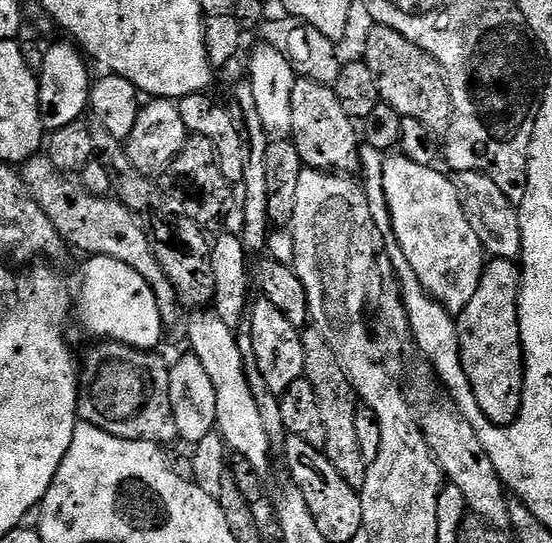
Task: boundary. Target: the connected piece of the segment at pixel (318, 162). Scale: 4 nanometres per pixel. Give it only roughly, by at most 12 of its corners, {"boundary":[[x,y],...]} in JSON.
{"boundary":[[299,77],[293,142],[306,168],[354,172],[359,131],[332,86]]}

